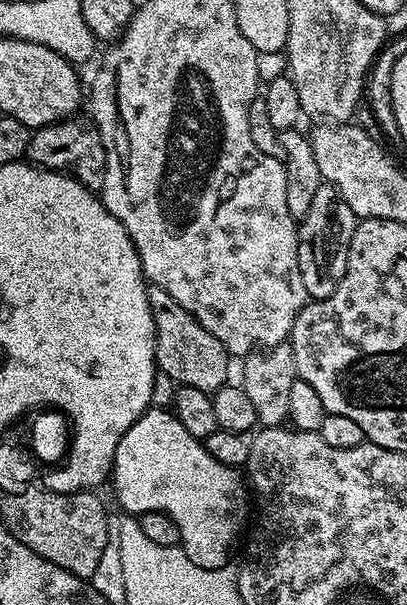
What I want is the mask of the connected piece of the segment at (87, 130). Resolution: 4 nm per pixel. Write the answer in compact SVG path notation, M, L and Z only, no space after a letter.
M76 115L66 121L54 121L34 130L29 139L26 160L40 169L53 169L75 177L92 191L102 190L107 170L107 148L99 134L99 126Z

